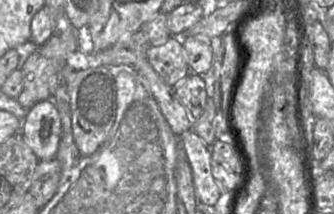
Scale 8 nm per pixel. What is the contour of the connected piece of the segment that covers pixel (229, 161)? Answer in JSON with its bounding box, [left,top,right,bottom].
[211,137,251,191]

